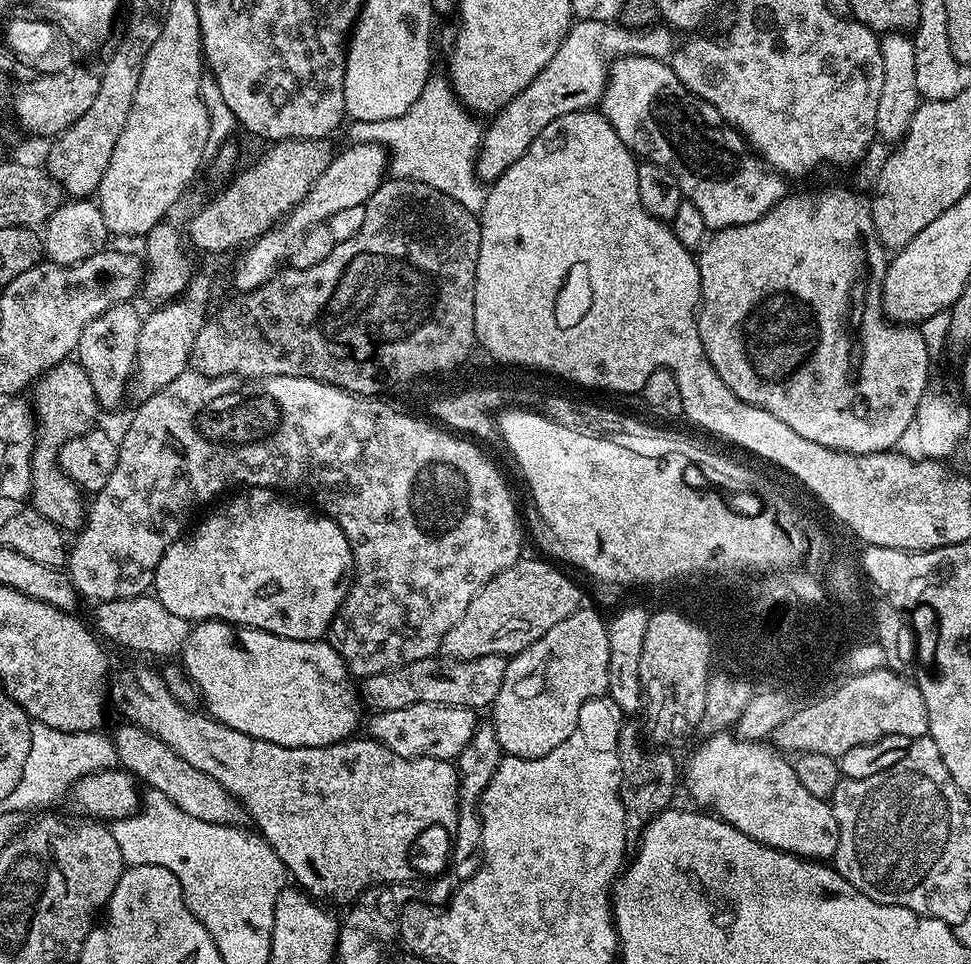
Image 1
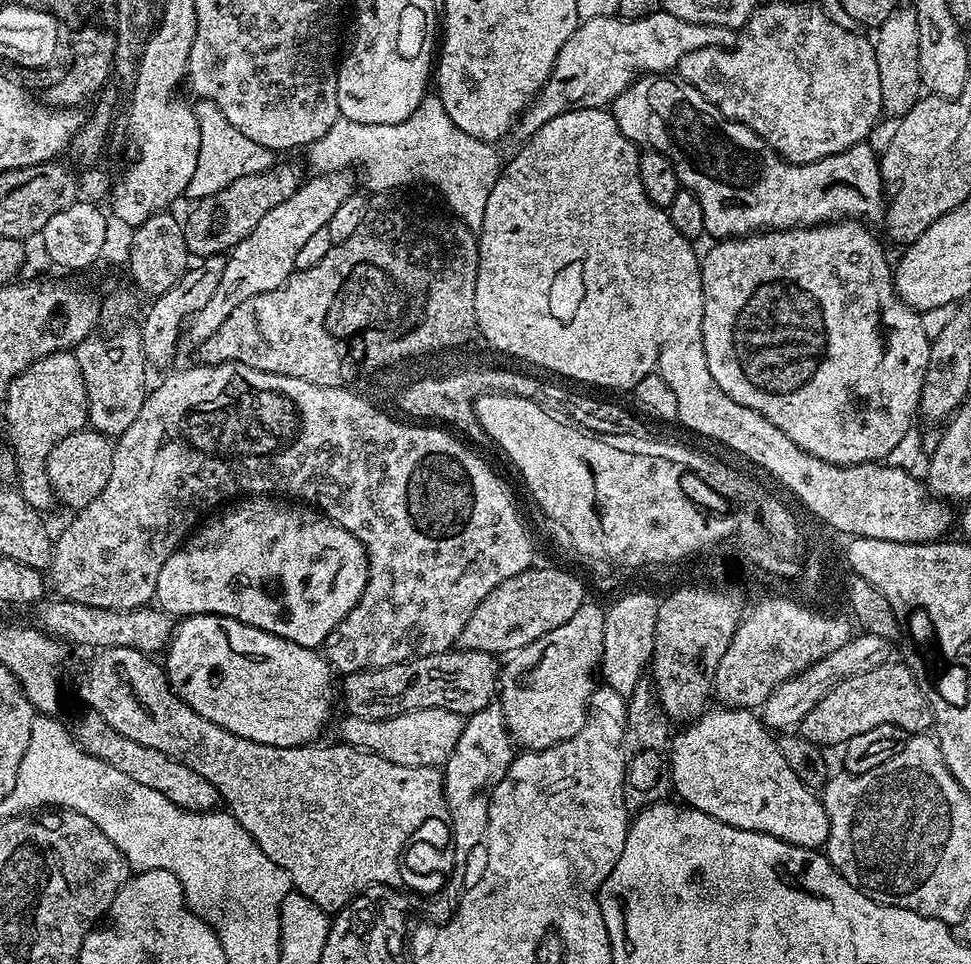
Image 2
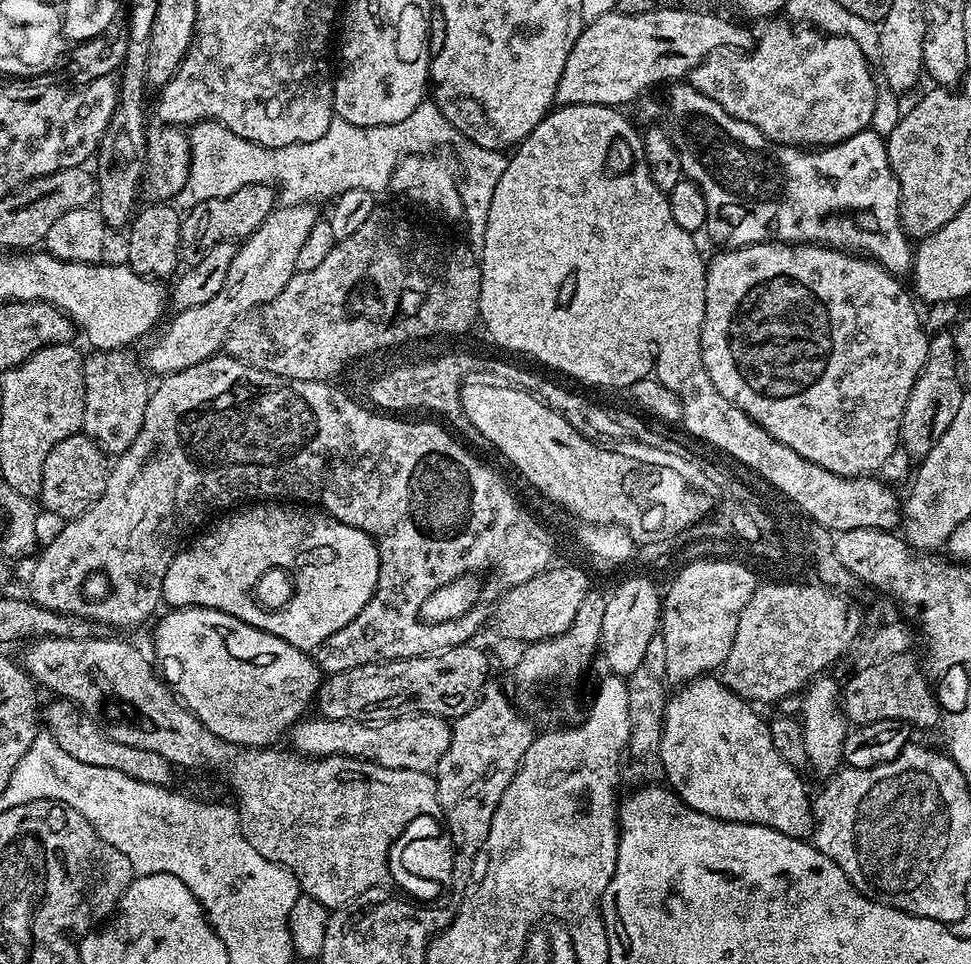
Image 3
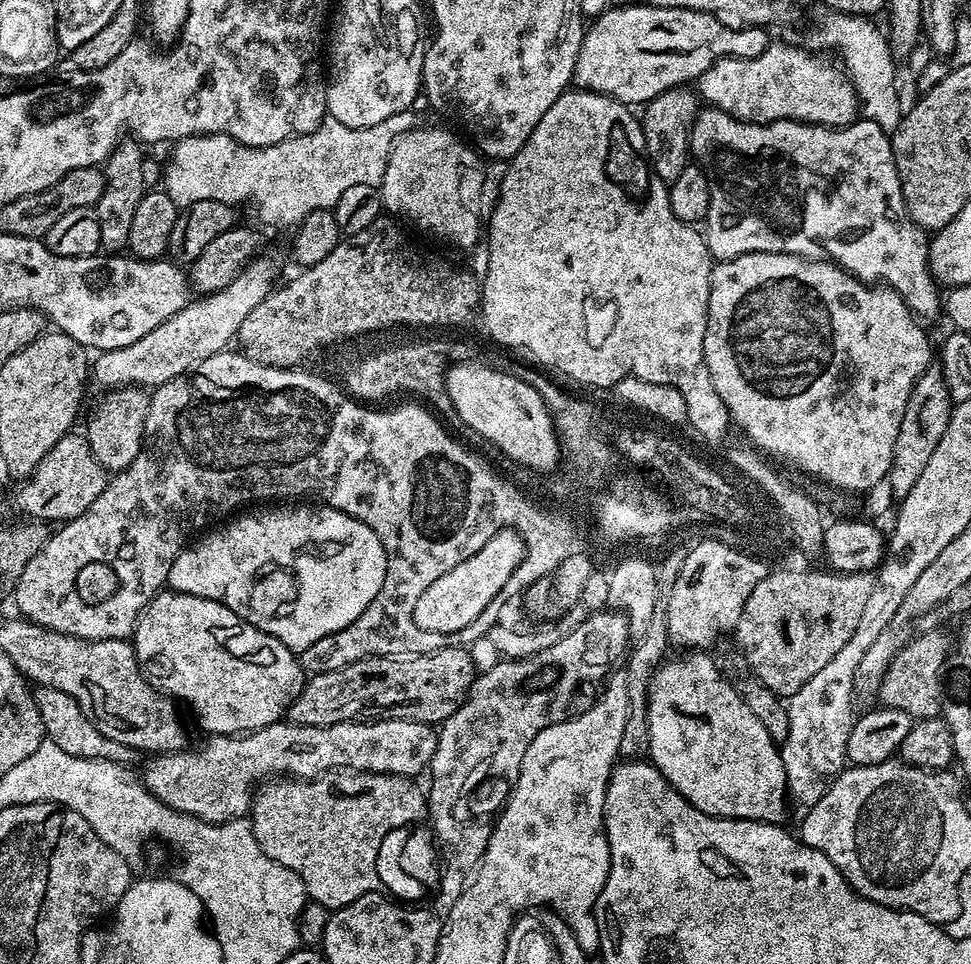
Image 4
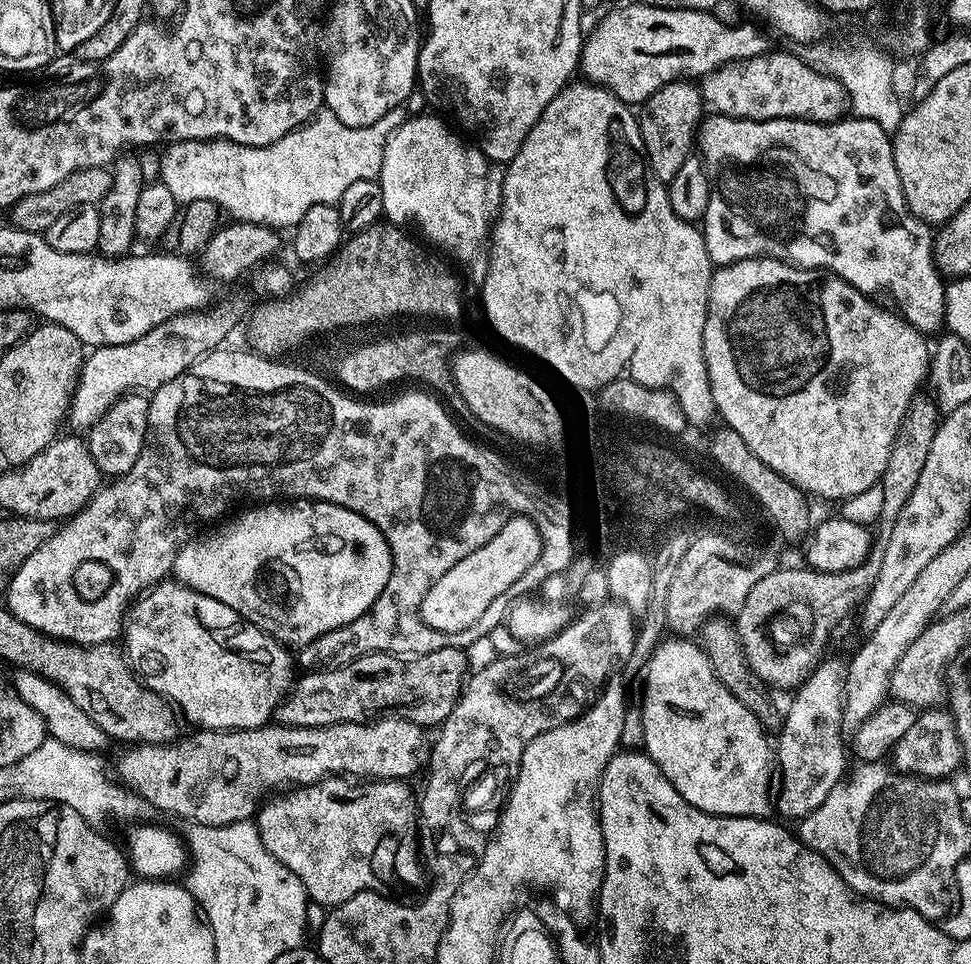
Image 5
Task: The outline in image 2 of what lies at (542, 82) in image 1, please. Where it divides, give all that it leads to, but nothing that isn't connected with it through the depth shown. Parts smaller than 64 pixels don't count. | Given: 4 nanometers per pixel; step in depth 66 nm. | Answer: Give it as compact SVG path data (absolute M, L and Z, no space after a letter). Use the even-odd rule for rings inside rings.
M663 10L637 20L626 20L619 15L585 20L566 38L566 46L558 50L550 78L521 112L514 125L515 135L533 136L546 122L575 108L611 105L636 77L671 73L679 69L686 54L703 48L731 48L737 39L737 33L729 28L682 21Z

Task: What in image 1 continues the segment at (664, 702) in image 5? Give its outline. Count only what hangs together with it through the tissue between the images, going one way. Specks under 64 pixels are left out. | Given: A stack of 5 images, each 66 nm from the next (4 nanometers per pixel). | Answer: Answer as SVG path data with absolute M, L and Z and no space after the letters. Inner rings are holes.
M717 730L693 750L688 756L688 765L682 768L682 784L697 800L699 807L711 809L721 820L734 826L742 834L776 848L779 852L791 852L805 860L828 862L838 850L838 822L832 813L832 805L822 798L814 798L802 782L798 782L793 761L783 751L777 750L771 743L758 740L746 740L728 730Z

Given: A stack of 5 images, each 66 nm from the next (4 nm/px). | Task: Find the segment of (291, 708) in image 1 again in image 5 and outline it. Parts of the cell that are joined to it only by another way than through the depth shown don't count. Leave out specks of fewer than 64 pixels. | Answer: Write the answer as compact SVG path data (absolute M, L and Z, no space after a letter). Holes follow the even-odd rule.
M168 578L158 584L153 584L147 592L143 593L127 609L127 623L122 628L122 641L124 640L124 648L122 647L122 655L128 663L128 667L132 669L132 673L136 675L137 680L149 688L150 691L156 692L165 700L171 702L188 720L193 720L196 726L204 730L235 730L237 728L262 728L265 727L273 719L274 713L281 700L288 695L293 683L292 664L294 668L294 660L288 657L289 649L280 641L275 640L273 636L268 635L258 626L251 624L249 620L243 620L234 610L230 610L230 606L226 606L222 602L218 602L214 598L210 598L206 594L202 594L193 588L187 588L175 579Z

